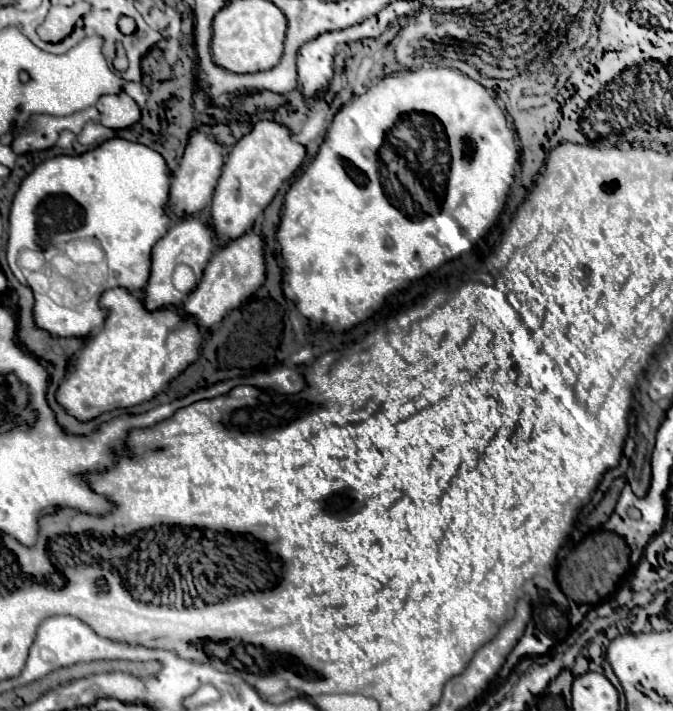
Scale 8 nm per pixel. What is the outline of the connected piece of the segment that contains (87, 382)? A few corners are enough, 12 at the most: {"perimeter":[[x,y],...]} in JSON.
{"perimeter":[[105,291],[103,331],[55,393],[83,423],[153,399],[203,339]]}

